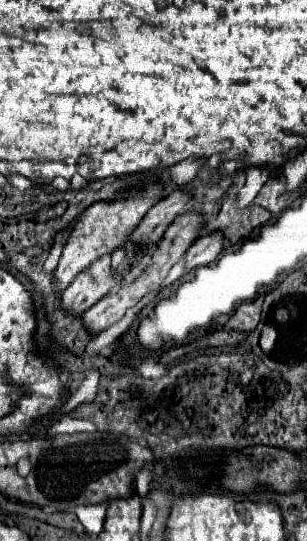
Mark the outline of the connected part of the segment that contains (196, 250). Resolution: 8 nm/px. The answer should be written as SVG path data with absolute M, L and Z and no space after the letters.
M209 232L209 236L199 236L187 250L187 264L185 264L187 272L197 266L211 264L213 260L217 260L223 248L225 248L225 238L217 236L217 232Z

